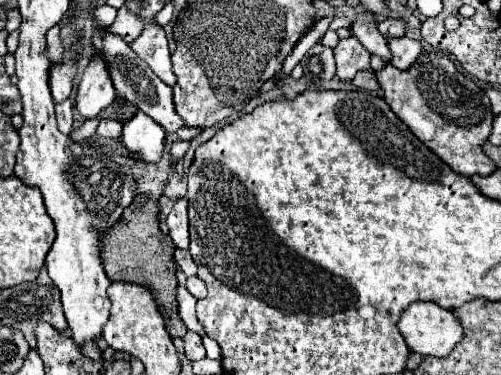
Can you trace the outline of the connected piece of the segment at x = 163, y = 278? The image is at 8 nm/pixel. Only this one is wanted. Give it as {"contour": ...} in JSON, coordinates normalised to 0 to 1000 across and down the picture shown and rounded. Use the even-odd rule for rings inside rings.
{"contour":[[[271,525],[259,552],[248,557],[244,584],[220,605],[204,627],[204,707],[212,733],[224,749],[259,749],[259,755],[279,755],[295,760],[311,813],[319,819],[315,829],[331,851],[331,877],[343,899],[367,899],[371,893],[371,867],[355,845],[355,808],[351,808],[351,707],[347,707],[347,648],[335,627],[327,627],[315,605],[315,541],[295,525]]]}

